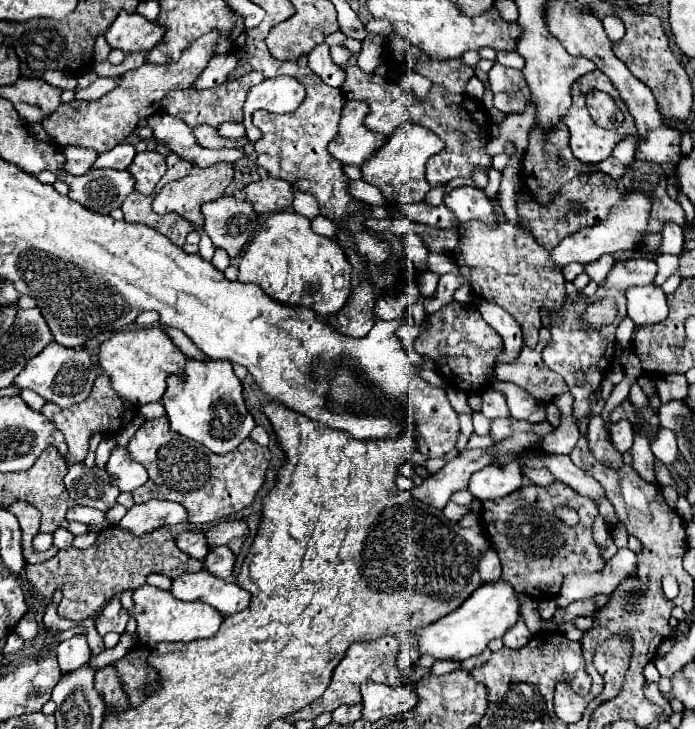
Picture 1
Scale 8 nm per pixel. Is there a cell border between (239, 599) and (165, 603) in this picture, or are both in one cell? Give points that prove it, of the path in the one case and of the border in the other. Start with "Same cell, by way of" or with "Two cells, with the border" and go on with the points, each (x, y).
Two cells, with the border (170, 591), (177, 600), (182, 600), (183, 602), (201, 601), (212, 606), (223, 615)

